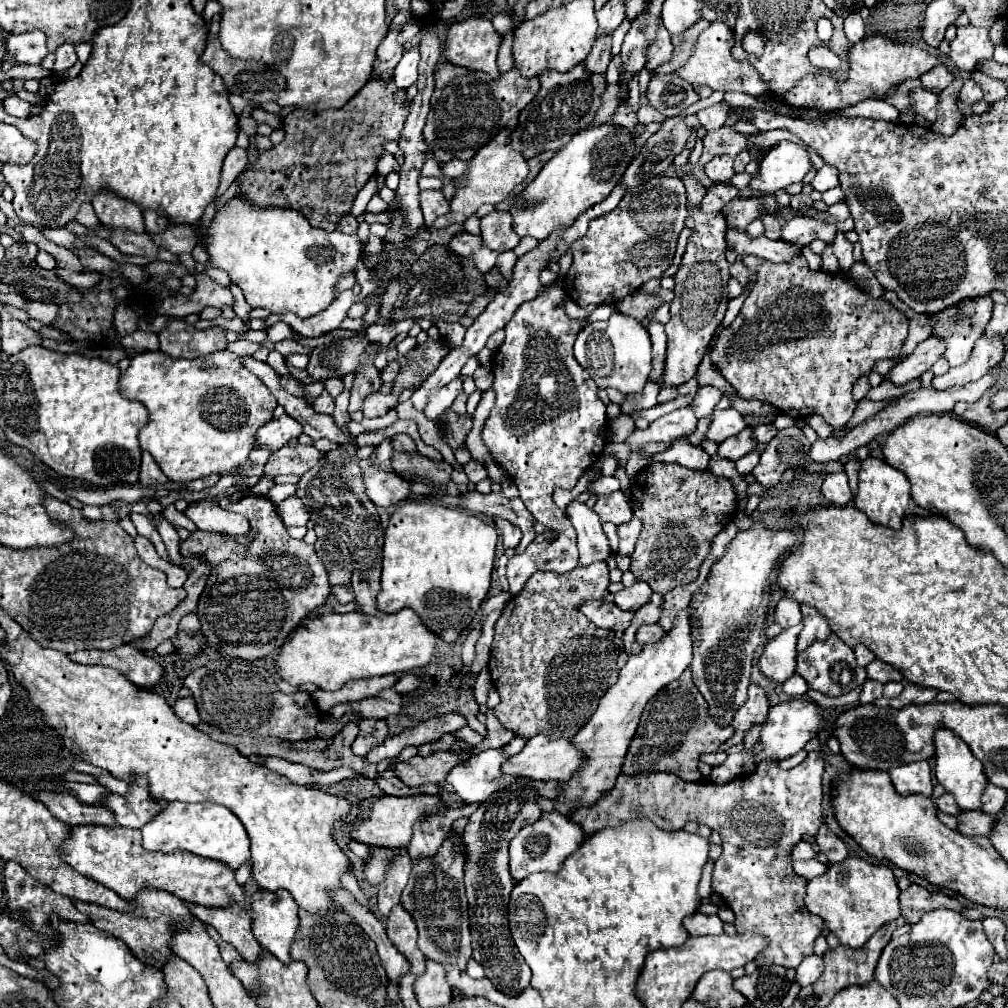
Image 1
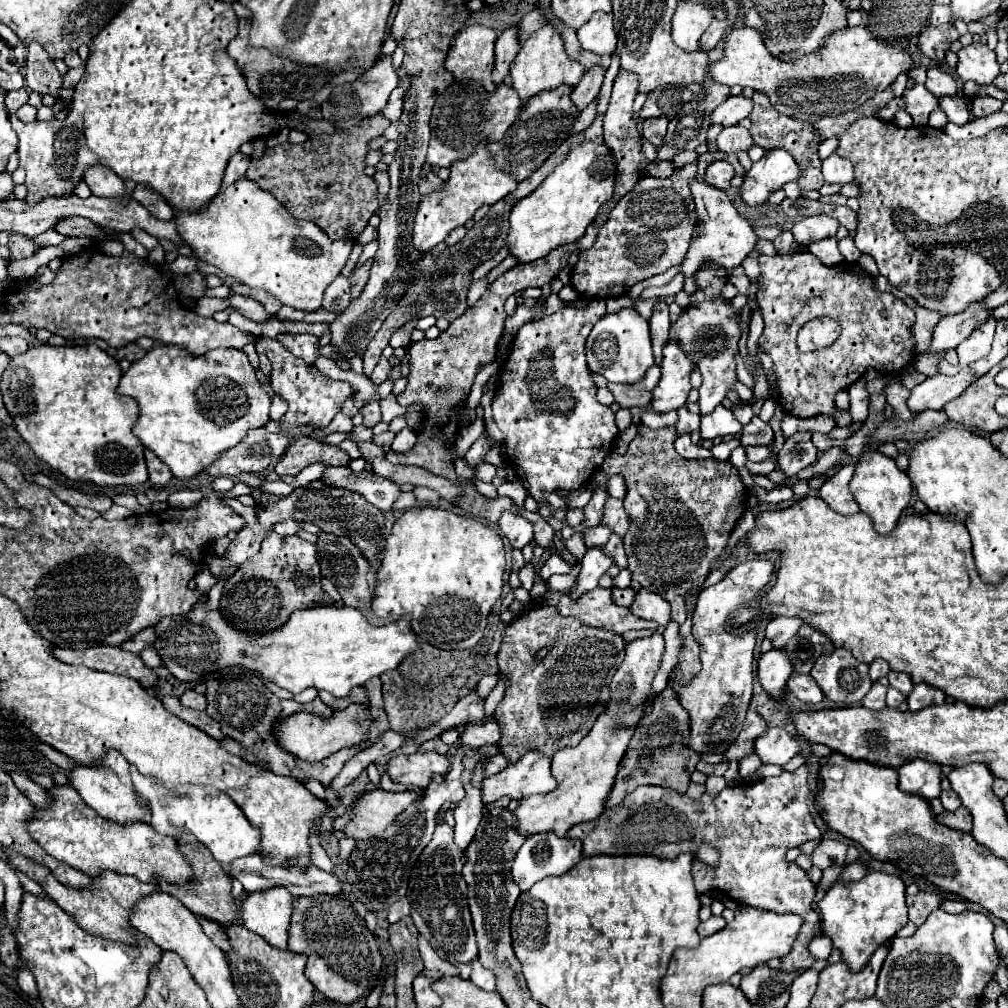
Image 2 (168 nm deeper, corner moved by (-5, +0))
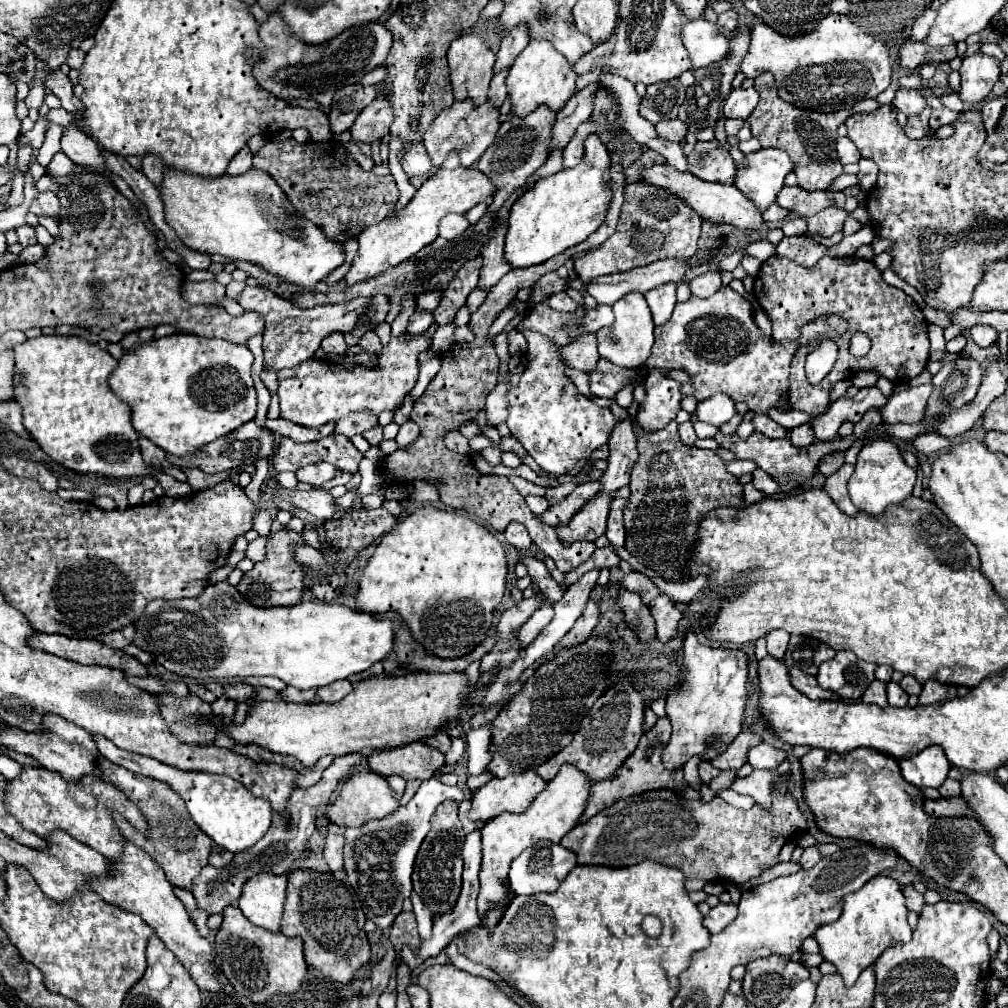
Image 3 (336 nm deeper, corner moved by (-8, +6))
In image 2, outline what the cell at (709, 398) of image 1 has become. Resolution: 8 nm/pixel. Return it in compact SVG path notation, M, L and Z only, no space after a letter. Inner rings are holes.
M717 297L713 301L703 301L697 307L689 307L671 325L671 339L681 339L679 343L687 351L689 359L703 373L703 383L699 387L701 415L711 413L725 399L727 391L731 391L733 383L737 381L735 361L733 361L733 355L735 355L737 343L739 343L739 335L741 335L739 325L737 325L737 315L739 315L739 311L735 311L727 299Z

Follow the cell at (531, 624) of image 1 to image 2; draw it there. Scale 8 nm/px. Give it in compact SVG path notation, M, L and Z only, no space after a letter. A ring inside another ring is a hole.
M533 599L531 605L521 611L505 629L505 637L497 651L497 663L501 677L509 679L509 687L505 689L505 697L495 709L497 723L501 727L501 753L505 753L511 763L517 763L531 749L541 749L549 757L567 745L577 745L589 731L597 717L605 711L611 699L611 677L623 663L625 643L623 637L605 629L595 629L591 625L583 625L583 621L575 617L561 617L557 607L549 607ZM541 649L549 649L543 659L537 659Z

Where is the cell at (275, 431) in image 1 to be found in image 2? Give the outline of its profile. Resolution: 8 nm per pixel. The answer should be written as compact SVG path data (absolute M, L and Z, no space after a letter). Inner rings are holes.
M267 427L251 429L237 447L219 457L207 473L213 477L235 477L243 471L263 473L279 461L287 451L287 445L289 437L283 433L269 433Z

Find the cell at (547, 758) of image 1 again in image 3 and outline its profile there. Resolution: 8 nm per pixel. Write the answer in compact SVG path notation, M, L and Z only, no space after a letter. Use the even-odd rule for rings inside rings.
M536 771L522 775L506 775L502 779L490 779L482 789L472 793L472 809L468 819L490 821L500 813L522 813L532 803L534 795L542 793L546 781Z

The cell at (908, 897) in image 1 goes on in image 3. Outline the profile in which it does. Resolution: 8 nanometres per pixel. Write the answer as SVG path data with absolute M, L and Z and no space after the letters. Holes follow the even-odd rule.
M902 885L902 893L904 893L904 897L906 897L906 907L908 907L910 911L920 913L922 907L924 907L924 897L922 897L912 885Z

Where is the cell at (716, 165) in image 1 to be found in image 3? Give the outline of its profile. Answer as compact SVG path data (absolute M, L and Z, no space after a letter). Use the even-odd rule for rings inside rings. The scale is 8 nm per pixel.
M722 147L704 151L704 153L692 151L688 155L688 163L690 163L690 173L696 175L698 179L704 179L710 183L722 183L722 185L734 183L734 173L736 173L734 159Z

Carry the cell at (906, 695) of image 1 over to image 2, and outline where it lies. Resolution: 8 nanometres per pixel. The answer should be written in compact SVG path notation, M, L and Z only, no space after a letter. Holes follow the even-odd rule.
M925 683L915 685L915 689L907 697L907 705L911 711L919 711L929 705L941 705L941 703L945 703L945 693L931 685L925 685Z

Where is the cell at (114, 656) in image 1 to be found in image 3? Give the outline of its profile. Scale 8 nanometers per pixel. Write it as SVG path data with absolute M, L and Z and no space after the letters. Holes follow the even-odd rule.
M34 633L26 641L32 649L42 649L46 653L58 655L62 659L70 659L84 665L104 665L112 669L122 669L128 675L146 677L148 671L142 663L138 663L134 657L128 657L126 653L118 649L110 649L94 639L70 639L64 635L46 635L46 633Z

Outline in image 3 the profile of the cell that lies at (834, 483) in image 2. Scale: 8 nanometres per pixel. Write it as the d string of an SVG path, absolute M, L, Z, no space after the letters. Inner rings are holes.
M842 465L834 475L830 475L830 477L826 477L826 483L824 483L824 491L830 495L830 499L838 505L838 509L842 511L842 513L846 513L846 515L856 515L858 513L858 509L854 507L854 503L850 501L850 497L848 497L848 489L846 489L846 485L848 485L848 479L850 479L850 475L854 473L854 465Z

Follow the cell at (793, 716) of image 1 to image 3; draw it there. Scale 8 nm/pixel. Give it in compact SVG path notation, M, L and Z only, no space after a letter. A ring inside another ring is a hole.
M760 743L758 747L752 747L748 753L748 763L754 769L776 769L782 761L786 759L786 751L784 749L776 749L772 745Z

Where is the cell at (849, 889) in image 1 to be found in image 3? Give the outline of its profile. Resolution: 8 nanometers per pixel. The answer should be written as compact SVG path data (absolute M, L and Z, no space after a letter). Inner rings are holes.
M878 875L870 879L862 889L844 897L844 911L838 921L822 925L814 931L814 939L820 945L820 955L824 961L830 961L836 967L838 975L842 975L846 981L846 987L852 987L858 975L870 967L884 949L910 941L912 929L906 921L906 913L908 909L904 905L900 885L890 877Z

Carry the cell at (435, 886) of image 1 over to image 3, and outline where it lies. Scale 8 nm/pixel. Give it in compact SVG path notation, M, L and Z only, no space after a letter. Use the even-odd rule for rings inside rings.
M454 801L440 803L430 823L432 829L428 831L416 855L412 883L414 891L424 899L424 903L430 907L432 913L448 913L456 905L462 887L462 843L466 833L458 819L458 803Z

